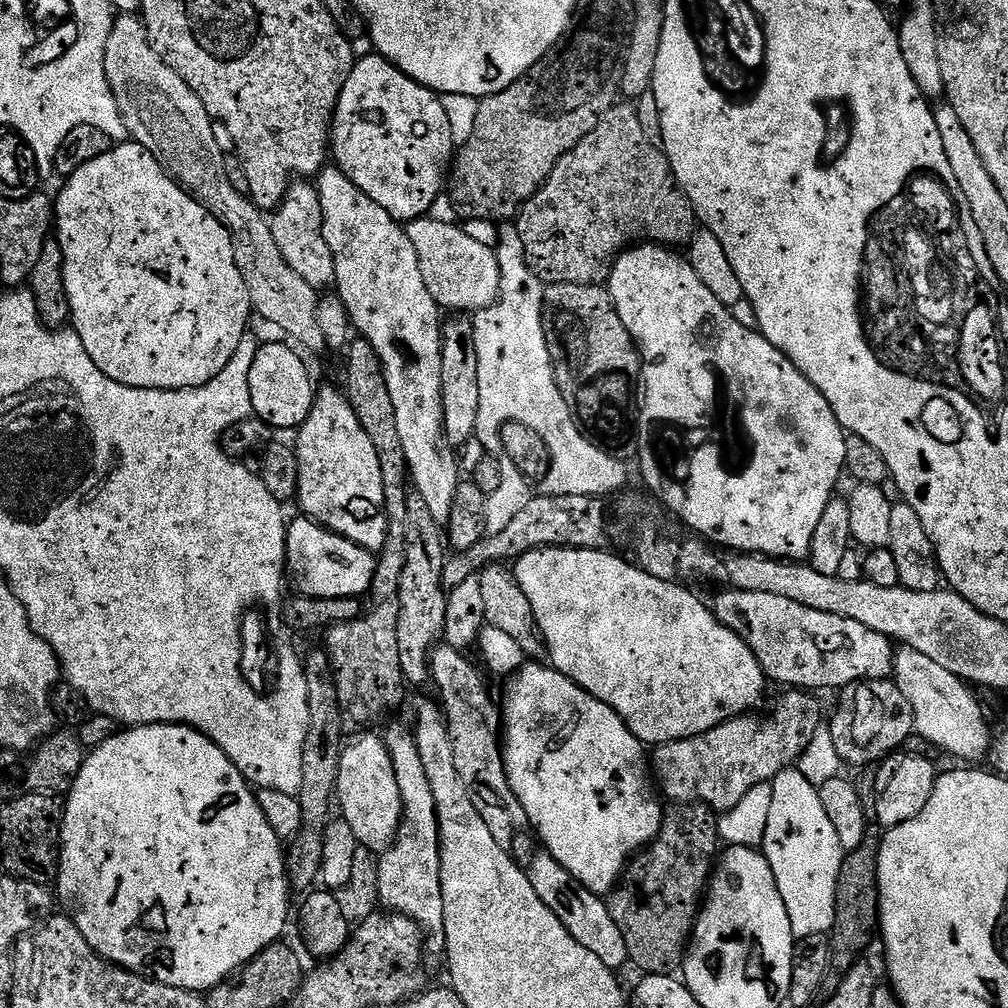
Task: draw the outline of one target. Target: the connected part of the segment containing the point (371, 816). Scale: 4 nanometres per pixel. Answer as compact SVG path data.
M370 734L345 745L340 756L336 791L341 819L350 826L357 843L377 854L387 851L396 839L404 807L401 804L401 791L398 790L393 759L379 735Z

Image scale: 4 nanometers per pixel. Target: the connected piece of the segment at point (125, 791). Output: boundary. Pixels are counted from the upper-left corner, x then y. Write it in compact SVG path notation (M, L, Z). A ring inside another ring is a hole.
M184 724L128 726L85 755L82 770L66 794L64 825L60 831L59 884L59 903L61 900L69 908L70 919L78 926L82 938L90 942L101 958L160 984L185 988L197 994L218 987L243 964L249 964L258 953L277 943L288 924L290 881L286 871L285 845L276 837L274 830L270 830L270 822L266 822L257 793L253 785L244 779L238 766L234 766L234 762L230 762L230 758L226 758L210 738Z

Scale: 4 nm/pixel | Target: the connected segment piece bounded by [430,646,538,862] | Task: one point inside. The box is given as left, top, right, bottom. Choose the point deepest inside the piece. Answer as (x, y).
(474, 721)

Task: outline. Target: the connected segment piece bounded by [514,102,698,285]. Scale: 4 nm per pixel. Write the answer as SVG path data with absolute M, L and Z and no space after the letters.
M617 102L612 105L612 109L605 114L598 122L598 126L594 126L594 130L590 130L590 134L586 134L582 138L582 142L578 142L578 146L574 146L574 150L570 150L558 162L558 166L554 166L554 170L550 174L548 181L539 188L536 193L526 201L524 207L520 209L515 217L514 223L520 231L522 238L522 246L526 250L526 258L528 265L532 267L532 273L538 277L545 285L549 284L599 284L603 285L612 276L612 267L616 264L616 260L623 252L627 252L629 248L639 245L641 242L651 242L657 246L677 246L676 244L691 245L693 236L698 231L698 217L689 202L687 194L676 181L676 176L672 173L672 167L668 165L668 157L664 155L661 148L654 146L654 142L649 142L646 138L642 126L638 123L638 114L636 113L636 105L632 102Z

